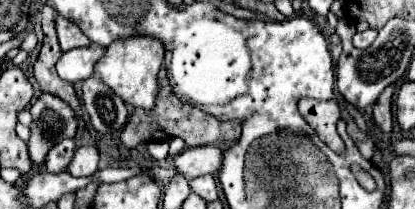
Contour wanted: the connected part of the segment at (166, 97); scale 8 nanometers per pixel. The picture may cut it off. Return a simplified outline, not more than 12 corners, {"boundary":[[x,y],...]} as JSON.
{"boundary":[[165,68],[153,110],[135,110],[127,148],[183,138],[185,146],[237,142],[241,124],[177,100]]}

